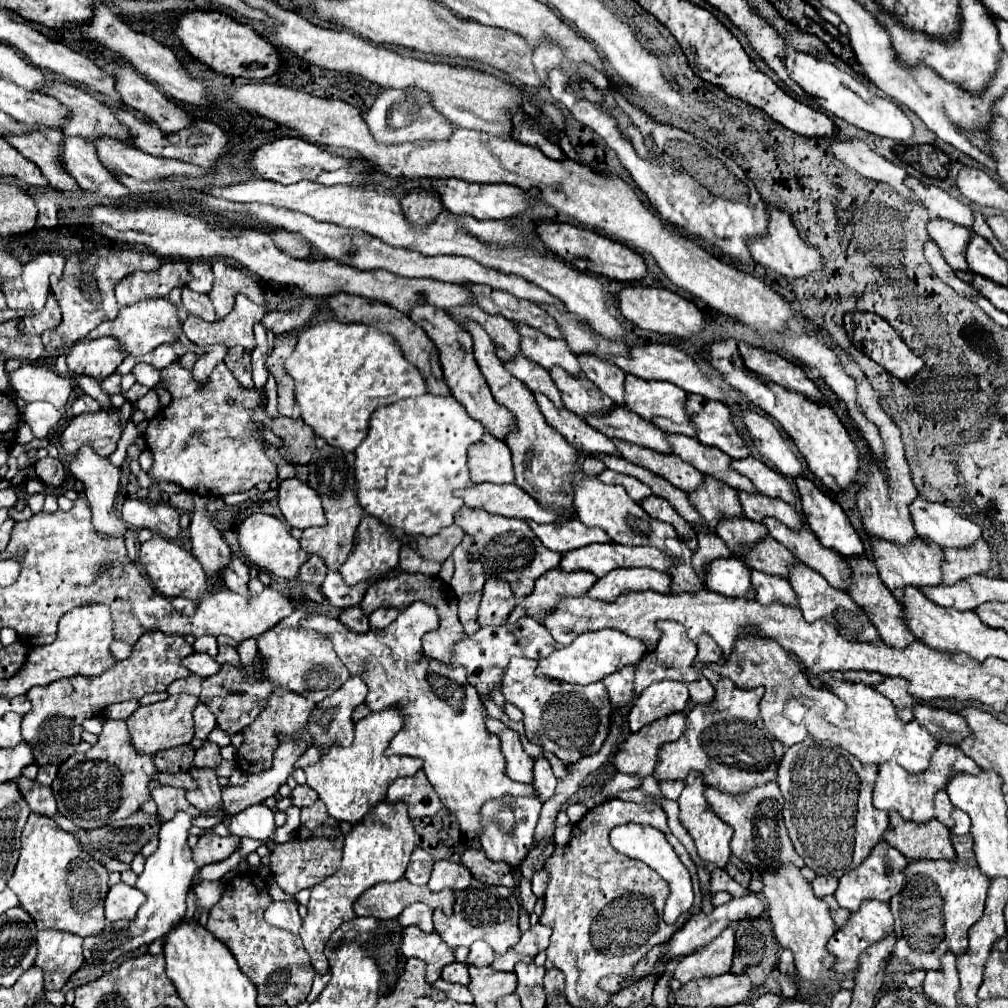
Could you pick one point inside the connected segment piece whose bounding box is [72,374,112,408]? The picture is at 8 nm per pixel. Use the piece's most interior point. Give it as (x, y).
(91, 386)

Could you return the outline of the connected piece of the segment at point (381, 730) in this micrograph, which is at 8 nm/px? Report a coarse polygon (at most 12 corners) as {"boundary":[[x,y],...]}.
{"boundary":[[400,704],[354,724],[354,742],[304,768],[328,814],[360,822],[423,761],[386,756]]}

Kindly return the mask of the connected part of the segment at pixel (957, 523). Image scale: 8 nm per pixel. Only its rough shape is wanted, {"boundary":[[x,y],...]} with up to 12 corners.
{"boundary":[[912,502],[912,522],[924,542],[970,548],[982,538],[972,520],[950,506]]}

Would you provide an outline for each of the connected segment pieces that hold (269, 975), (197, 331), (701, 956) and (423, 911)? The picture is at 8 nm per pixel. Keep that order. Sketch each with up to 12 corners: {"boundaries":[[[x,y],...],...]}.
{"boundaries":[[[258,872],[226,882],[206,928],[258,988],[298,1006],[314,968],[302,940],[264,920]],[[238,294],[232,312],[206,322],[188,314],[182,328],[188,340],[226,348],[256,346],[252,326],[266,306]],[[734,928],[686,956],[674,978],[686,984],[724,974],[734,956]],[[422,902],[400,914],[402,926],[432,932],[432,908]]]}

